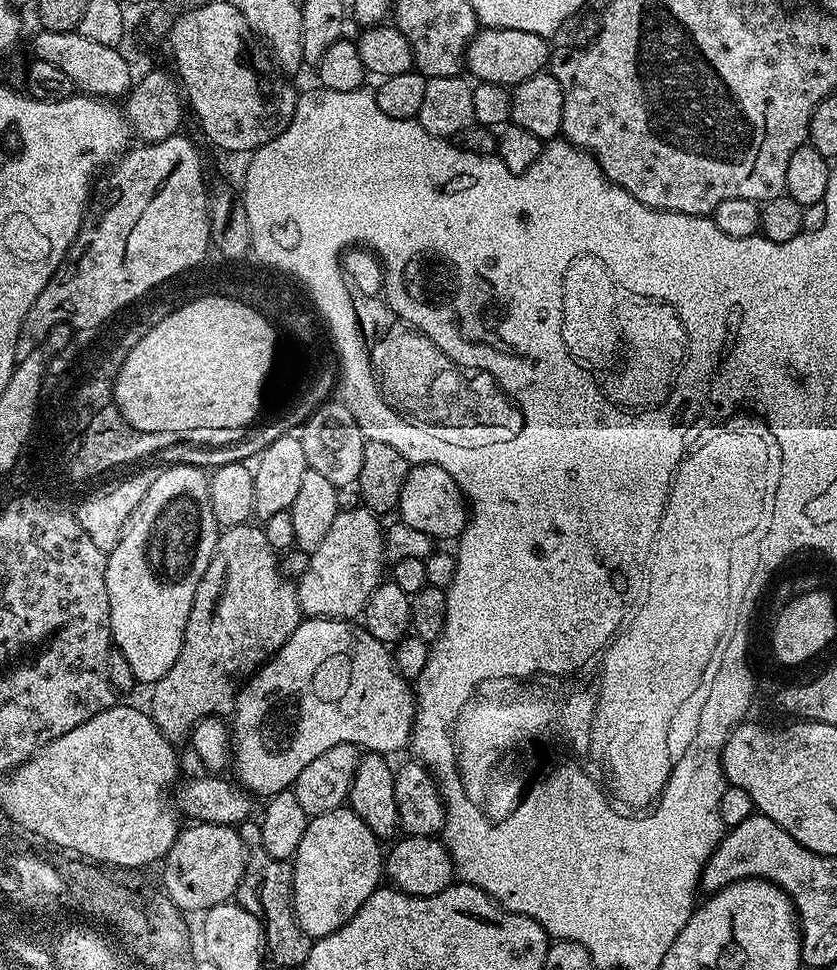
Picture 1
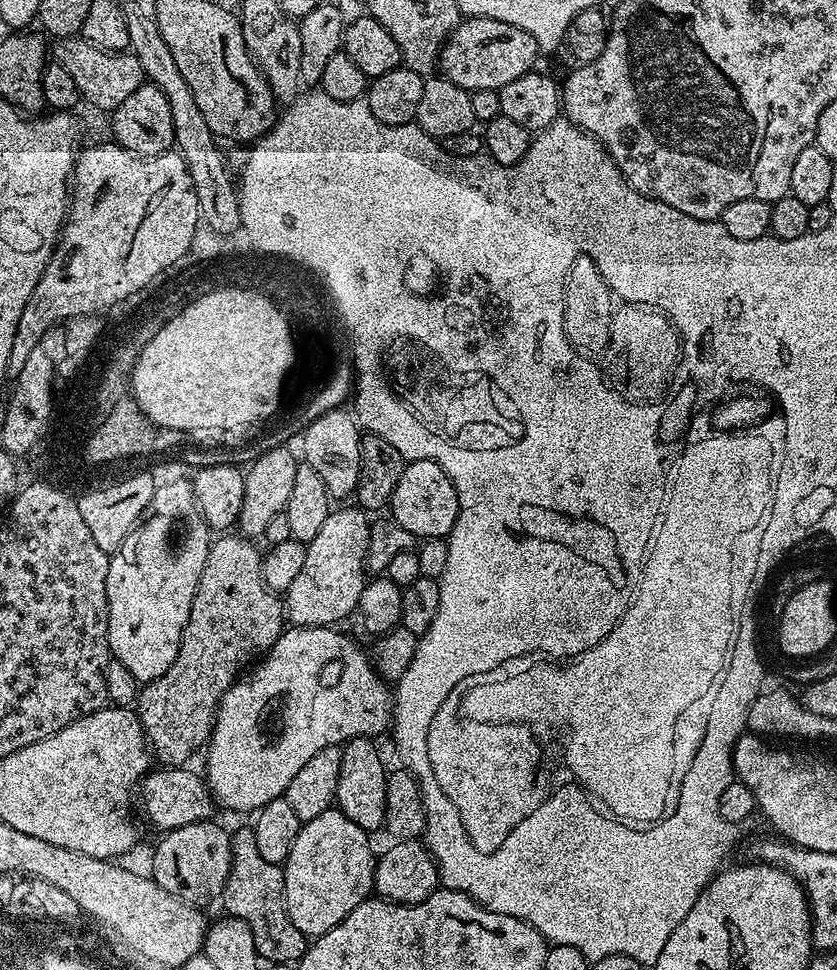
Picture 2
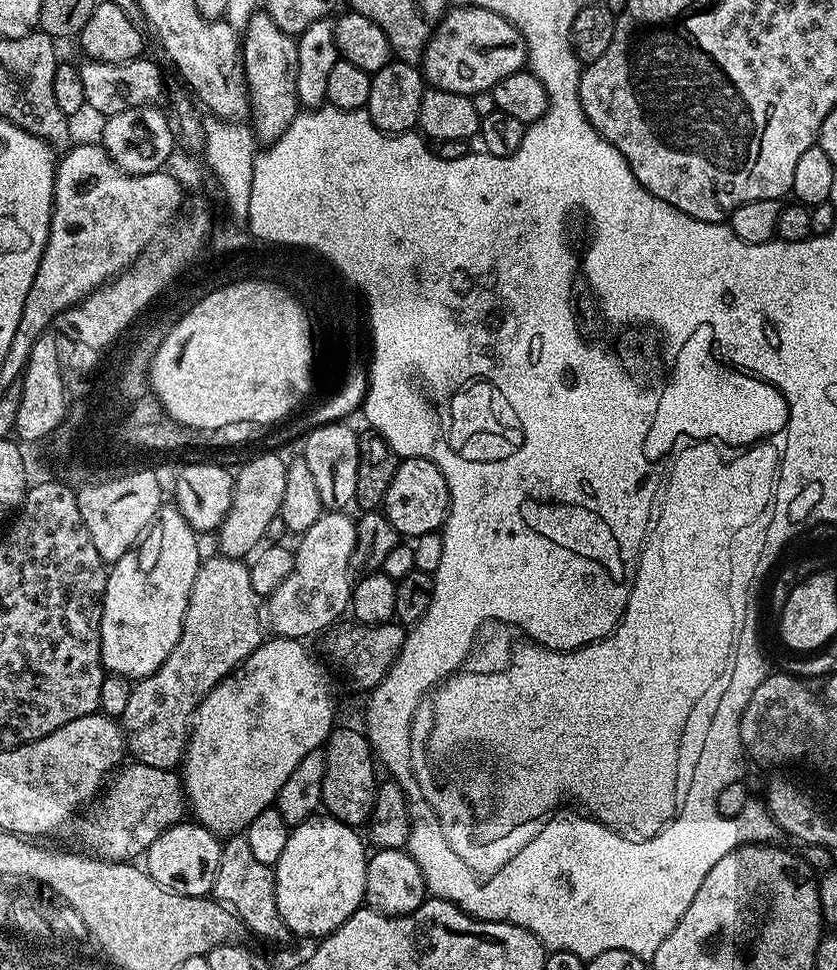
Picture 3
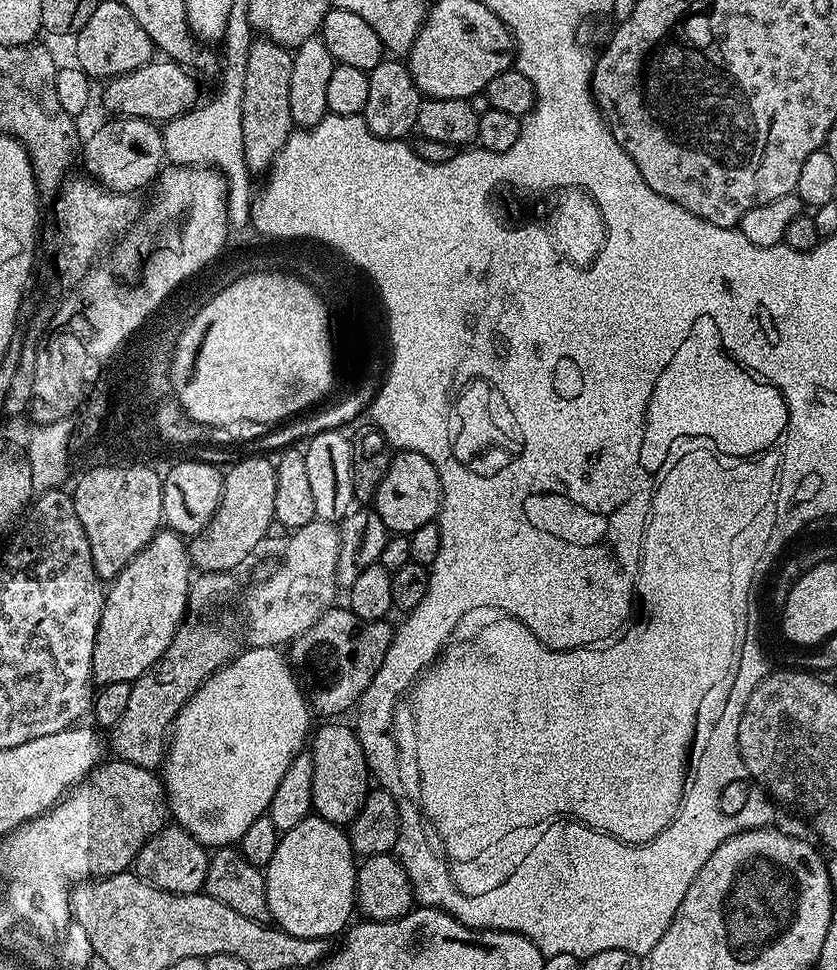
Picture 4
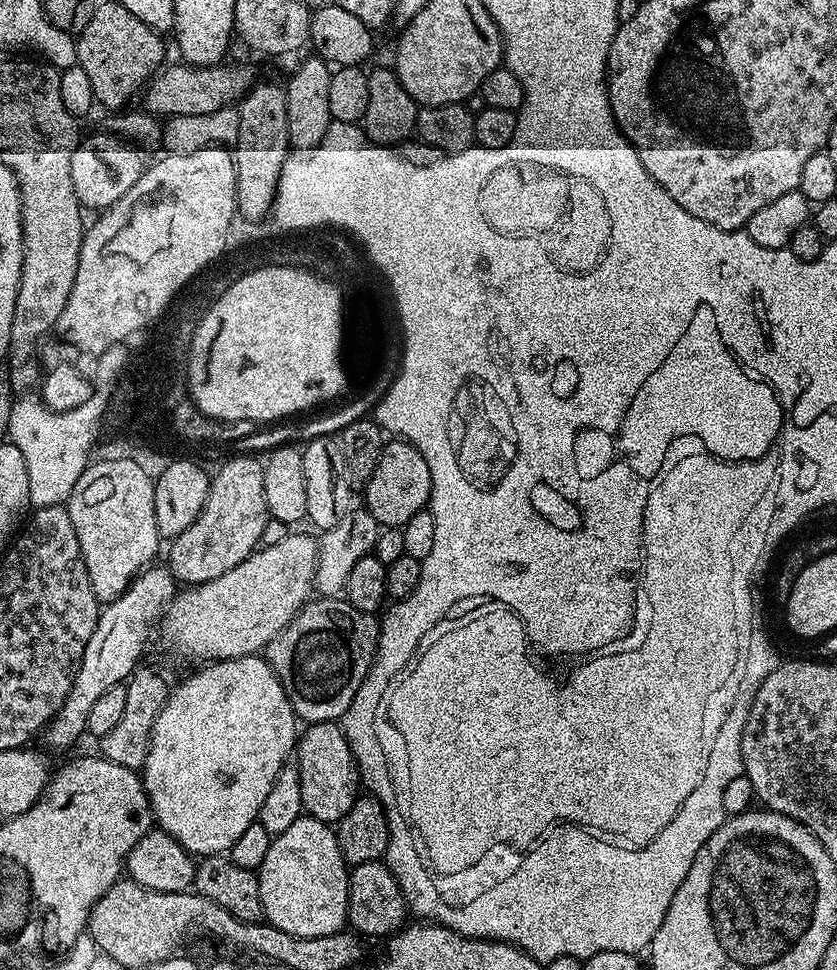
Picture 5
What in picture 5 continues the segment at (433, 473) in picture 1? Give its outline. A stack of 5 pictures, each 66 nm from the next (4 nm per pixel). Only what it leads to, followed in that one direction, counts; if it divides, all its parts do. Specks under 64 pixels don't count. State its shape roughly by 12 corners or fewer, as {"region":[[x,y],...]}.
{"region":[[403,438],[387,441],[362,489],[384,528],[428,508],[430,466]]}

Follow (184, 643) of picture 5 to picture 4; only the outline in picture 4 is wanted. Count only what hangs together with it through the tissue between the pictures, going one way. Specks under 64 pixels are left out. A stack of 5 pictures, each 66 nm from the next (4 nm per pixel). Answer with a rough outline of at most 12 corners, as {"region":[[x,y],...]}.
{"region":[[295,529],[244,596],[254,648],[291,645],[337,603],[340,530]]}

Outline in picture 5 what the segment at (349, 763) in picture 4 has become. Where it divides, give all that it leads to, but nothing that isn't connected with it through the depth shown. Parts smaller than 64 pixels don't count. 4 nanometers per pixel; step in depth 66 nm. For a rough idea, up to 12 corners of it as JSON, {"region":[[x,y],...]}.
{"region":[[343,727],[299,733],[294,763],[307,815],[335,825],[360,771]]}

